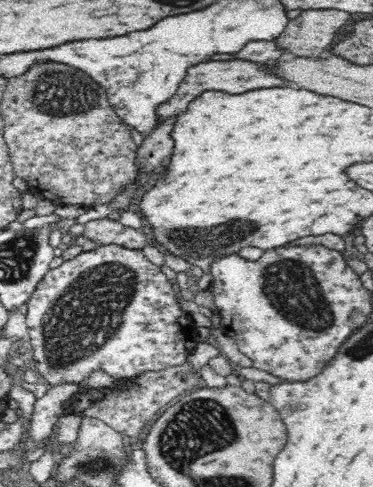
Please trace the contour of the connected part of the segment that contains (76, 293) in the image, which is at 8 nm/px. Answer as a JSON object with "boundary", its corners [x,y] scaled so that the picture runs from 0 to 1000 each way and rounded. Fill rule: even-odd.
{"boundary":[[[311,501],[265,503],[244,515],[220,515],[201,530],[172,534],[172,538],[150,550],[131,552],[121,567],[99,583],[94,600],[80,606],[72,624],[72,643],[67,661],[75,669],[80,686],[80,704],[91,719],[83,737],[91,743],[102,766],[137,789],[137,793],[166,791],[174,786],[196,786],[212,793],[212,786],[233,776],[244,764],[255,760],[276,760],[292,772],[314,780],[340,780],[370,774],[394,762],[418,762],[453,752],[480,752],[501,745],[501,731],[512,729],[528,706],[536,704],[536,688],[528,671],[520,669],[512,649],[485,634],[485,626],[469,610],[464,583],[453,579],[453,571],[432,556],[426,548],[405,540],[386,524],[378,511],[351,511]]]}

